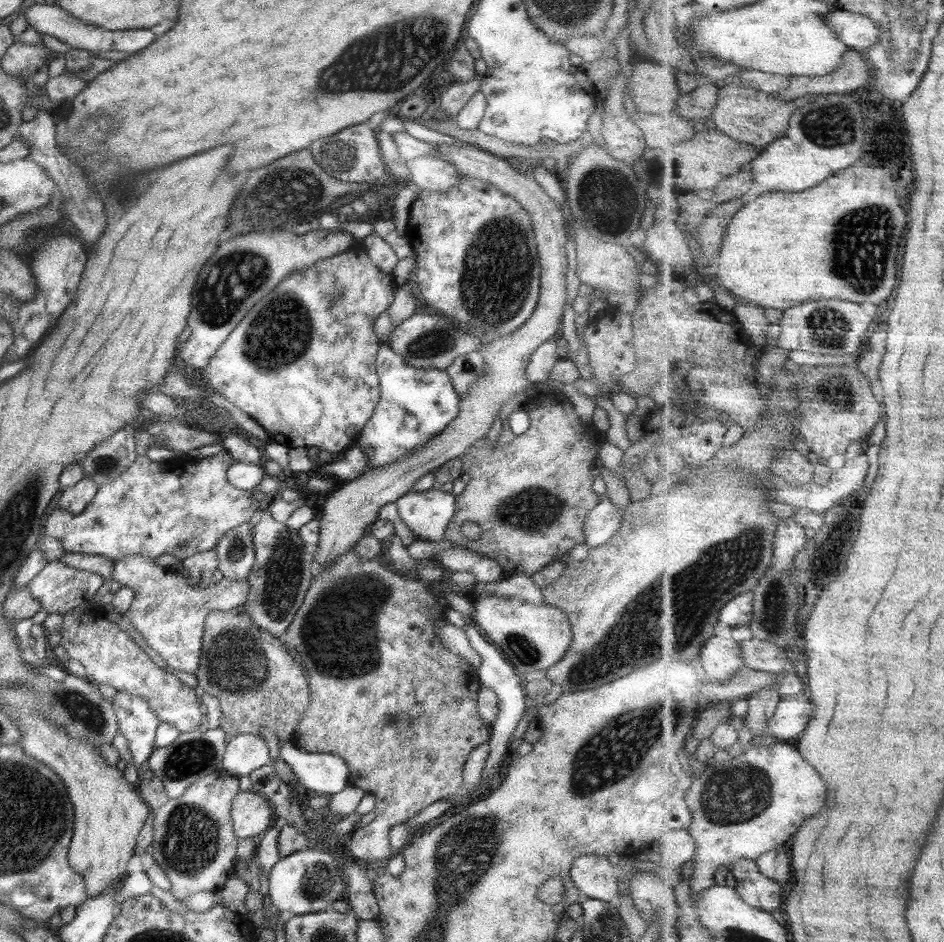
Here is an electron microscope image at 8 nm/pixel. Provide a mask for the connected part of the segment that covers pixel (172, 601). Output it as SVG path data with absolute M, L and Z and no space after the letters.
M121 556L113 561L111 580L133 591L129 608L123 616L131 628L142 636L145 646L149 646L163 662L187 674L196 671L200 659L200 646L204 618L208 612L227 612L245 602L248 582L227 580L225 578L208 585L196 585L183 574L177 574L172 568L155 565L150 556Z

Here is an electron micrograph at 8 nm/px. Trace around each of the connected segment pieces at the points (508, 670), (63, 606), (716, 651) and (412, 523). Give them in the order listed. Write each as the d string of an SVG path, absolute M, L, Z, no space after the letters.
M471 622L463 628L463 632L466 634L471 648L473 648L480 658L480 665L476 668L479 686L491 690L495 694L495 698L497 698L497 713L495 713L495 721L491 723L491 734L486 743L488 745L488 756L480 778L481 781L491 781L491 777L495 776L495 773L501 772L506 757L510 755L507 750L510 750L508 746L511 743L511 738L513 738L512 733L521 719L523 712L528 709L528 703L525 699L525 693L523 693L523 686L521 685L523 677L517 674L516 670L508 663L500 650L489 643L485 639L485 636Z
M51 561L43 565L43 568L27 583L26 589L29 596L35 598L39 606L48 615L63 614L72 608L79 606L89 596L97 592L97 588L105 581L96 573L79 570L77 567L67 567L61 561Z
M715 635L702 648L699 658L704 676L716 682L727 682L746 666L740 642Z
M431 488L421 493L409 491L393 504L415 540L439 542L455 511L454 497L449 492Z

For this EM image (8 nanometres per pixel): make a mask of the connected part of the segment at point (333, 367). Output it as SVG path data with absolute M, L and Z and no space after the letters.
M363 244L352 245L343 253L319 260L310 267L281 280L273 290L267 292L267 296L263 296L263 300L257 300L257 304L253 304L253 308L247 312L247 316L242 316L243 320L236 324L236 327L223 339L213 357L196 374L203 380L203 384L210 393L221 394L227 402L231 402L235 408L239 408L241 412L245 412L247 416L253 418L275 443L285 445L288 449L313 446L320 451L338 456L355 444L359 431L369 420L377 404L378 376L375 372L374 361L381 342L373 334L372 326L375 318L386 312L389 303L392 302L395 286L391 274L387 275L371 264L365 255Z

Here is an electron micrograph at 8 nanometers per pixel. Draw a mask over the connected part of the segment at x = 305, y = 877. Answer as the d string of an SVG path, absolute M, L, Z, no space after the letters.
M311 849L292 852L279 859L266 877L270 904L283 921L292 916L330 910L331 902L342 898L345 887L338 860L330 852Z

